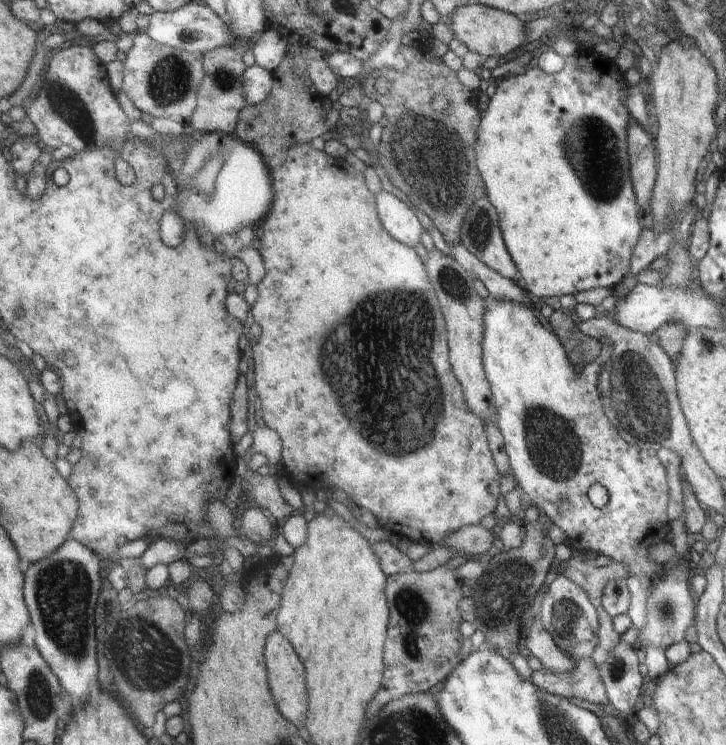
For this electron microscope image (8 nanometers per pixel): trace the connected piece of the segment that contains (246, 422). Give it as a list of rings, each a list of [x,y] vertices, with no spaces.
[[[242,374],[242,382],[238,382],[238,396],[234,396],[234,418],[229,426],[230,438],[234,444],[242,436],[250,436],[254,432],[254,424],[250,424],[250,380]]]

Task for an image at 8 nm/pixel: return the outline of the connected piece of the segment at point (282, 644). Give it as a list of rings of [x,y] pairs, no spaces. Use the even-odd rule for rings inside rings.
[[[274,631],[274,636],[270,636],[270,644],[266,644],[266,664],[270,664],[270,692],[274,696],[274,702],[282,712],[286,712],[286,720],[292,724],[302,726],[302,710],[306,710],[306,678],[304,678],[304,668],[290,646],[286,638],[280,632]]]

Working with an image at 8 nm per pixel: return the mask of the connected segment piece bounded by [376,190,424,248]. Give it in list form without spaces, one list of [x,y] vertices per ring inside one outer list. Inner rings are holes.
[[[381,190],[376,194],[378,200],[378,212],[382,212],[382,224],[386,224],[386,230],[396,240],[402,240],[402,244],[414,248],[421,243],[424,227],[415,211],[398,199],[393,193]]]

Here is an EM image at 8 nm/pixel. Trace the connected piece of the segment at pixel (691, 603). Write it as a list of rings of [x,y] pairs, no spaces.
[[[688,566],[672,568],[666,580],[652,581],[647,598],[647,624],[643,629],[635,627],[638,632],[637,646],[647,649],[650,645],[660,645],[666,648],[671,644],[686,641],[690,636],[690,628],[694,628],[697,619],[698,596],[692,588],[691,580],[697,571],[688,572]]]

